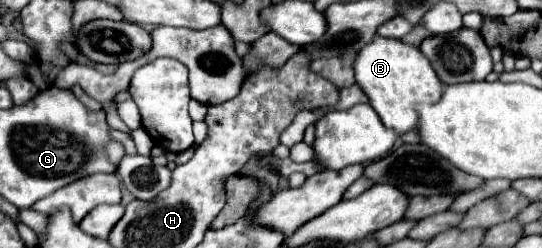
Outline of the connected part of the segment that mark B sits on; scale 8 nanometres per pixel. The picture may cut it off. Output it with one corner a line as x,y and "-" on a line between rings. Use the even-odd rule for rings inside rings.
375,35
373,41
359,51
355,77
383,125
393,129
397,135
417,127
417,103
437,103
437,99
441,99
441,91
445,91
445,85
437,79
433,67
429,67
429,59
425,59
417,47
381,35

